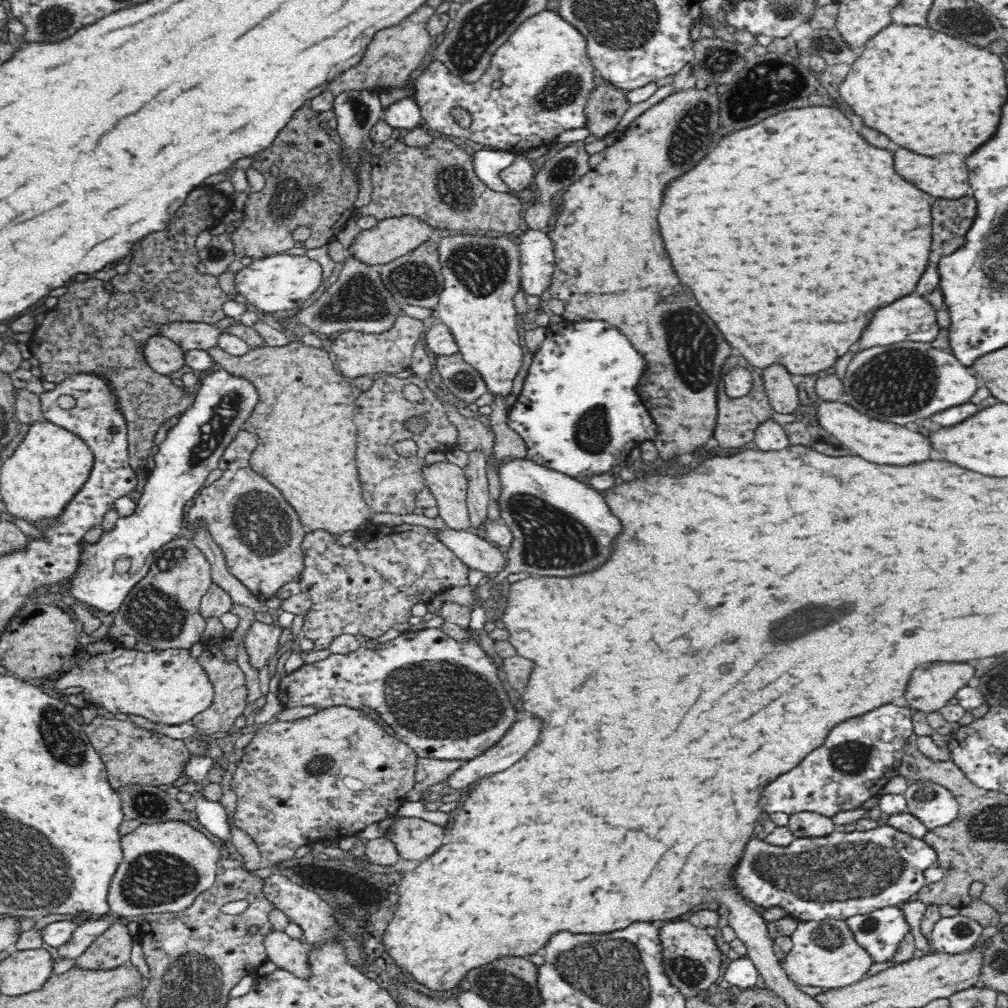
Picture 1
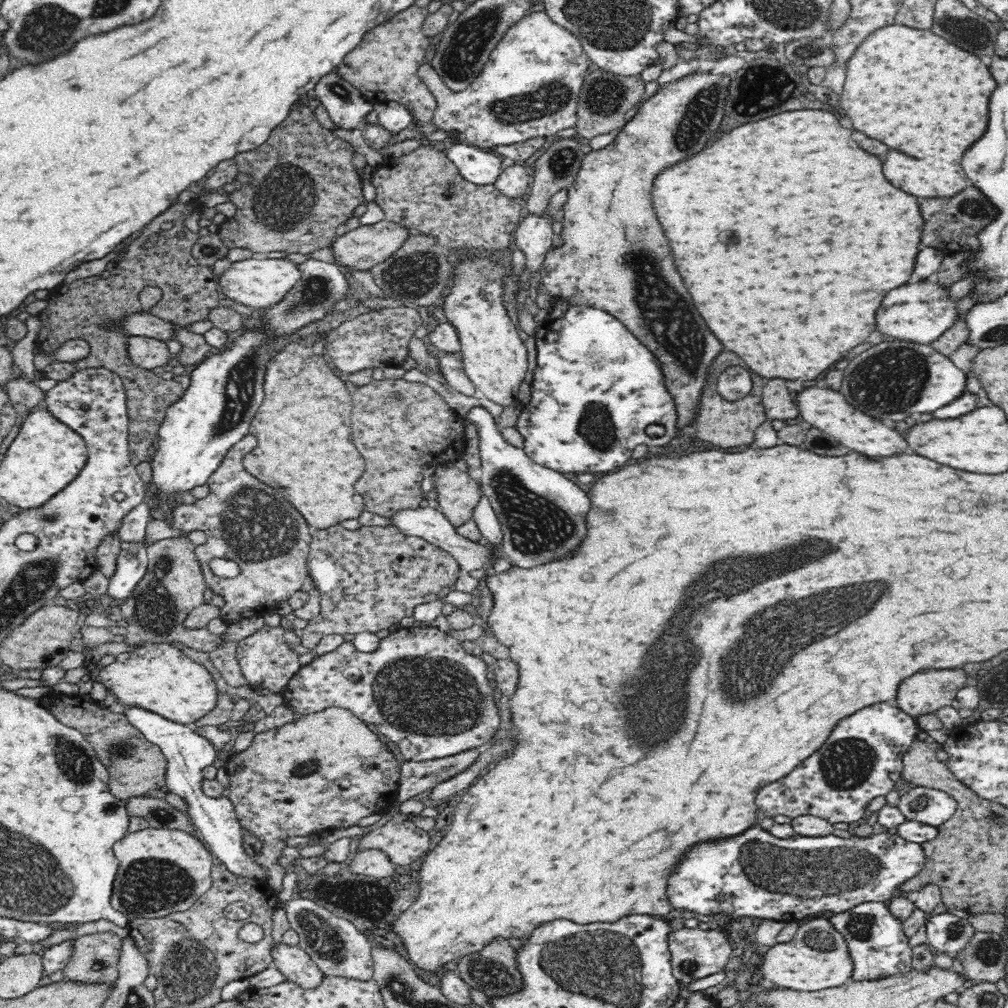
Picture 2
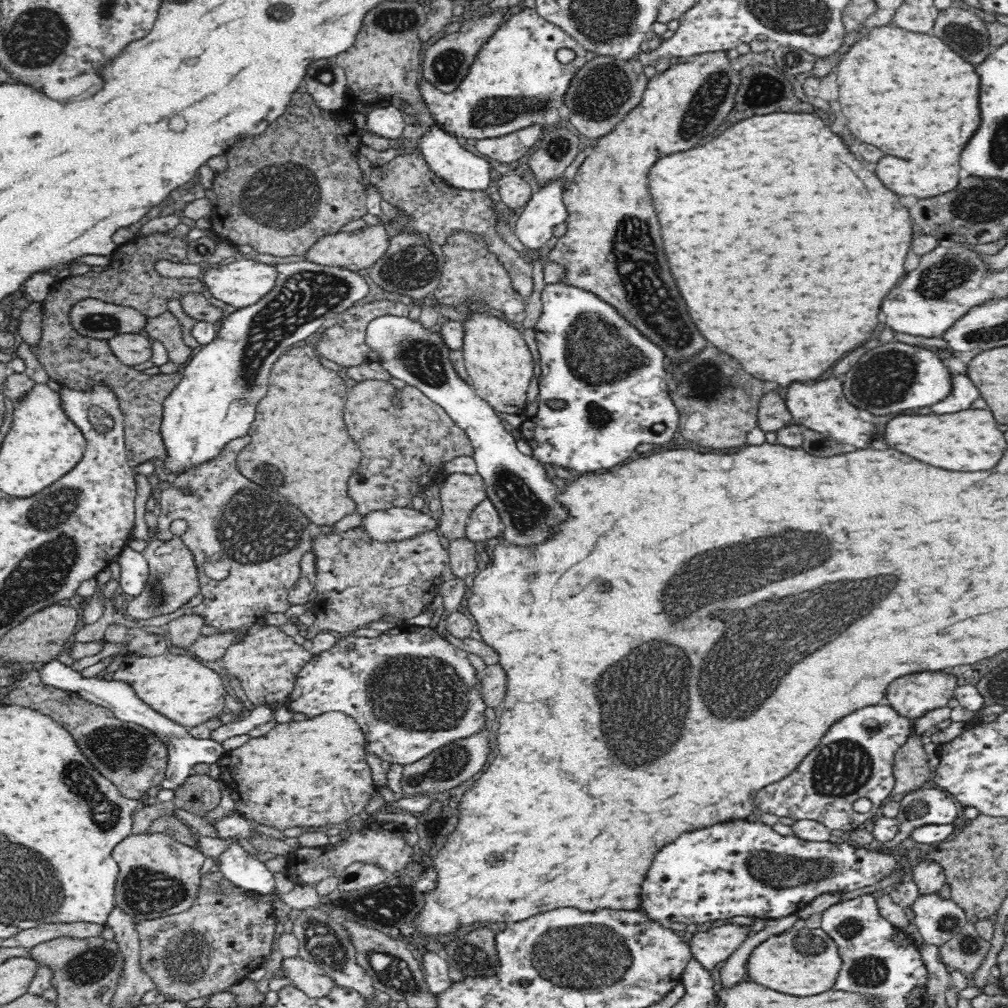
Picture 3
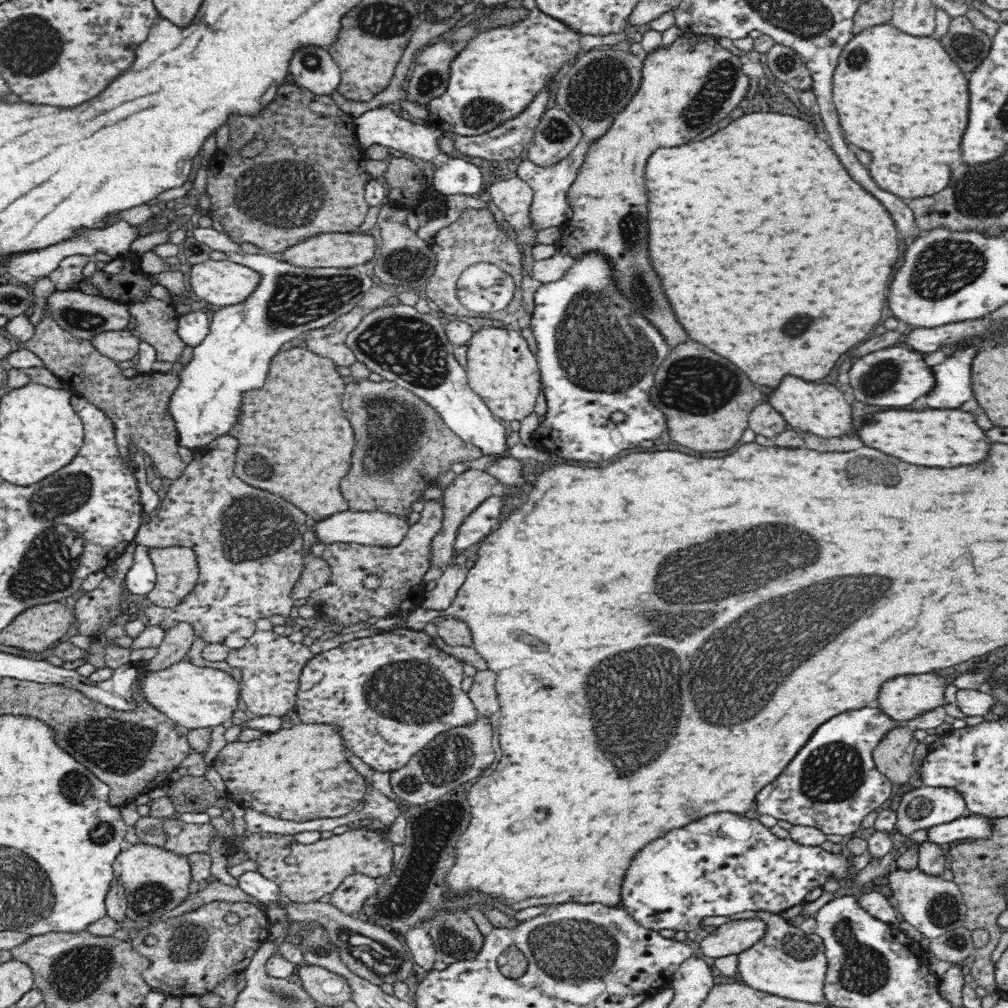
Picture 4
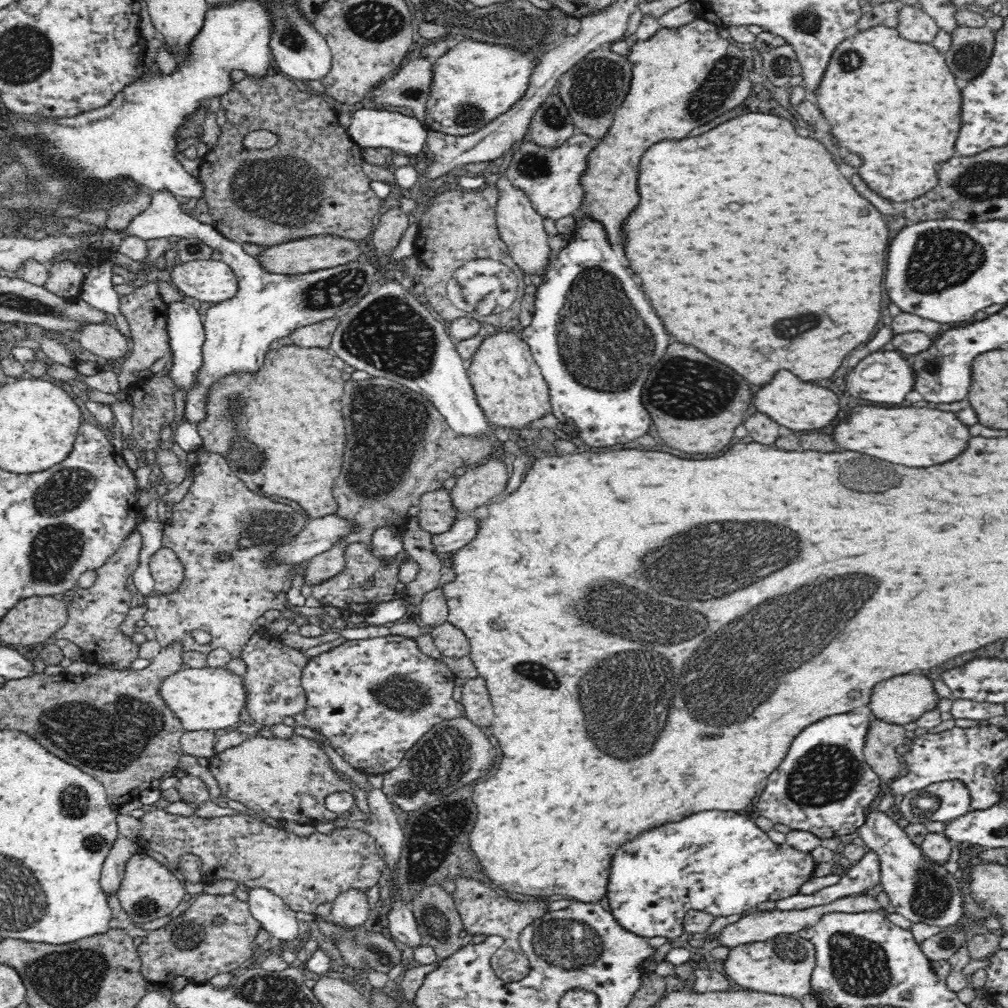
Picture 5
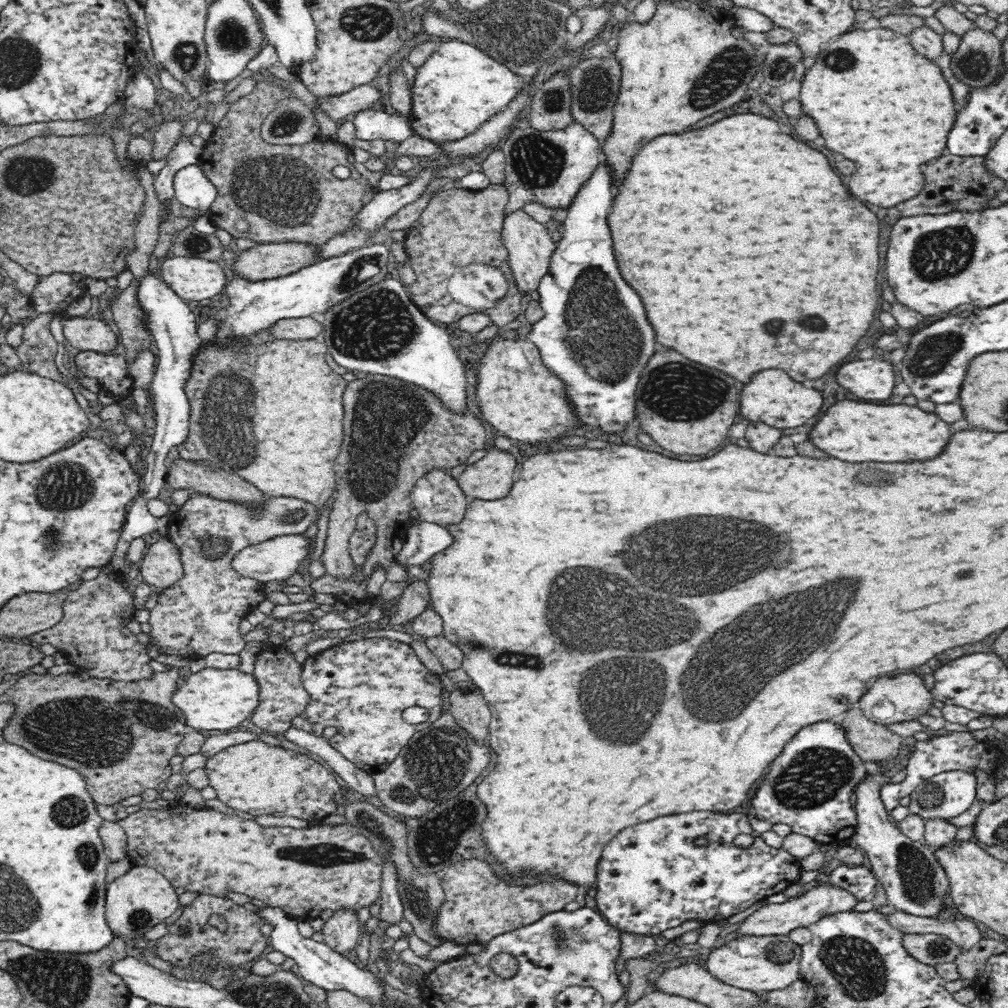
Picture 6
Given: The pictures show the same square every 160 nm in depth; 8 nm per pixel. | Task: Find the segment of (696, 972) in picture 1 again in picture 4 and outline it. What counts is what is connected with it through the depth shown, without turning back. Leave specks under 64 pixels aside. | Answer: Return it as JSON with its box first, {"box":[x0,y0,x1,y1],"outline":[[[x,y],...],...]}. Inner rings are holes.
{"box":[699,918,765,958],"outline":[[[760,918],[728,921],[699,942],[699,954],[710,958],[738,955],[762,938],[765,922]]]}

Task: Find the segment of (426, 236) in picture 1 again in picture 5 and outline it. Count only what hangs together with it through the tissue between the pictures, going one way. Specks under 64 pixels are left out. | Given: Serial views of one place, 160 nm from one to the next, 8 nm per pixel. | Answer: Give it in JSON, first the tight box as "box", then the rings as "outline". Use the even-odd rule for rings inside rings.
{"box":[258,235,362,275],"outline":[[[316,235],[267,248],[258,255],[258,259],[261,260],[262,267],[269,272],[299,275],[340,267],[356,261],[360,254],[362,248],[357,240],[336,235]]]}

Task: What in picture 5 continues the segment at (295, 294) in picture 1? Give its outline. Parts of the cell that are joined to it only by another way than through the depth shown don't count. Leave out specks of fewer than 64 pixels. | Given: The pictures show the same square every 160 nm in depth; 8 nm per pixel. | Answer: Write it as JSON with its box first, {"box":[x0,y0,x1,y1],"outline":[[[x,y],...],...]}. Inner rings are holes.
{"box":[171,260,240,307],"outline":[[[192,260],[174,265],[171,277],[185,299],[200,301],[204,307],[230,301],[240,291],[237,274],[222,260]]]}

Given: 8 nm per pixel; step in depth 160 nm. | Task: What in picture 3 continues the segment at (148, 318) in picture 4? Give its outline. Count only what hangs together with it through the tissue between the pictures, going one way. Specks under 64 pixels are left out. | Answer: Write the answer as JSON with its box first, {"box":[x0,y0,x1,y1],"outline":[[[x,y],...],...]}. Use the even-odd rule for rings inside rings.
{"box":[146,311,196,365],"outline":[[[170,311],[160,317],[150,317],[146,336],[164,345],[169,361],[182,365],[193,357],[196,350],[184,342],[178,321]]]}

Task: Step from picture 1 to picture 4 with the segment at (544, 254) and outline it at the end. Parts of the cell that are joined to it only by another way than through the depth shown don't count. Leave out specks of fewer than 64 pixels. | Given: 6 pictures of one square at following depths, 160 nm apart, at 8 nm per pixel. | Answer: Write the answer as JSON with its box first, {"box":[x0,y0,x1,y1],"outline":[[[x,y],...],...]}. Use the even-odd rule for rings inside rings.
{"box":[516,139,590,233],"outline":[[[583,139],[578,142],[577,147],[574,148],[568,158],[560,160],[558,164],[548,168],[540,168],[530,162],[529,159],[521,161],[517,166],[516,176],[526,181],[533,190],[533,201],[529,206],[529,228],[534,232],[537,233],[540,230],[546,230],[546,228],[552,228],[552,226],[556,225],[562,226],[564,222],[570,220],[572,210],[566,200],[566,193],[575,181],[578,170],[586,158],[589,146],[590,142]]]}

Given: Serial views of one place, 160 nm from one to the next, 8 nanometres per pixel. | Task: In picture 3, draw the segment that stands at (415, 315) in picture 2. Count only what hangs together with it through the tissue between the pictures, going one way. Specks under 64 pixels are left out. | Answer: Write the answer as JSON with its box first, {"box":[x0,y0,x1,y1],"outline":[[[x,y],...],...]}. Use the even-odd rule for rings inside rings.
{"box":[316,300,410,370],"outline":[[[398,300],[371,301],[363,306],[354,305],[347,309],[339,321],[333,321],[326,326],[323,336],[316,344],[317,356],[338,363],[344,370],[354,366],[360,366],[364,362],[379,362],[380,355],[372,346],[368,345],[368,324],[380,316],[396,316],[399,318],[409,318],[410,306],[404,305]]]}

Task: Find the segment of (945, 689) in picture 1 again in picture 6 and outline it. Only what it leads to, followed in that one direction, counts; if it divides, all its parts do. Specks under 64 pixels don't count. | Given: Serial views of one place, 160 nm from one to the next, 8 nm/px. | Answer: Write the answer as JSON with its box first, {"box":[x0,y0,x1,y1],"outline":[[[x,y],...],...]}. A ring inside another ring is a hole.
{"box":[857,673,933,725],"outline":[[[901,673],[876,680],[859,700],[857,708],[871,721],[888,725],[906,722],[906,720],[916,720],[920,716],[928,714],[928,710],[933,706],[933,699],[932,691],[926,688],[919,675]]]}

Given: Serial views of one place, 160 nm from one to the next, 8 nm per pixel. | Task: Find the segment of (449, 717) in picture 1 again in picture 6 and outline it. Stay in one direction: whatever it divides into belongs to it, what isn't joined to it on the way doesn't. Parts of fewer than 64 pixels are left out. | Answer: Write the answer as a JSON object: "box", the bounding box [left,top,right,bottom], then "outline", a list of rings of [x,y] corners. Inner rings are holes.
{"box":[292,638,445,776],"outline":[[[363,638],[333,645],[318,654],[312,653],[302,666],[301,681],[310,693],[310,702],[306,706],[306,712],[292,720],[293,726],[314,736],[326,737],[329,745],[341,756],[372,776],[386,771],[410,742],[411,737],[426,728],[432,720],[438,720],[444,713],[442,694],[445,690],[440,675],[430,672],[412,647],[400,640]],[[410,706],[426,708],[429,719],[420,724],[406,723],[402,712]]]}

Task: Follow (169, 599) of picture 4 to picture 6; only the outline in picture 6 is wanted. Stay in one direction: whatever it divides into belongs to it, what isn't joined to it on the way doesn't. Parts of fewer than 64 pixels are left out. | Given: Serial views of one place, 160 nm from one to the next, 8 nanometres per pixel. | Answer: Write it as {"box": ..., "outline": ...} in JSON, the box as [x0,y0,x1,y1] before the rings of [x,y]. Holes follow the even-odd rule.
{"box":[138,537,183,590],"outline":[[[162,537],[151,544],[150,550],[138,567],[146,583],[162,590],[183,577],[183,566],[178,548]]]}

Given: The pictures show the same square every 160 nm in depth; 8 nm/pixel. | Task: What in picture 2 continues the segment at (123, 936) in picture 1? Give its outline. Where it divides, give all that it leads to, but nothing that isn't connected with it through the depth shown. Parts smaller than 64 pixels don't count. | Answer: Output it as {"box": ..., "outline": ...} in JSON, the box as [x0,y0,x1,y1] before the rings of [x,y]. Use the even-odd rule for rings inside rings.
{"box":[62,932,123,982],"outline":[[[102,932],[76,938],[70,962],[62,969],[66,979],[75,981],[116,982],[123,938]]]}

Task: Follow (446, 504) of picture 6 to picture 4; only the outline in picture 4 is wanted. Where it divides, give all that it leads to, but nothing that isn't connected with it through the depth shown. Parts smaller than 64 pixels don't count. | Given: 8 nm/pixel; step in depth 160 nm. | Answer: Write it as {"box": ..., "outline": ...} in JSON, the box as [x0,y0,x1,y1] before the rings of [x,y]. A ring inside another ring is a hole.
{"box":[310,500,442,631],"outline":[[[428,500],[424,503],[421,517],[410,526],[408,534],[398,546],[390,548],[347,542],[328,543],[321,558],[330,569],[329,579],[325,585],[310,593],[315,608],[330,620],[327,627],[337,631],[339,626],[366,622],[372,616],[398,616],[404,619],[417,606],[422,605],[427,591],[424,574],[433,564],[432,543],[440,532],[442,517],[441,501]],[[370,576],[376,576],[380,586],[366,588],[364,580]]]}

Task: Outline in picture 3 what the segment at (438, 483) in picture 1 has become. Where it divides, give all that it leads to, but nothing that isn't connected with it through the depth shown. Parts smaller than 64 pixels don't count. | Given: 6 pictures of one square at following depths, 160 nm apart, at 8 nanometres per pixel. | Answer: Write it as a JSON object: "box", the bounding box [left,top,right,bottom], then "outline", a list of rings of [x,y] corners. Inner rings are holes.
{"box":[439,473,487,541],"outline":[[[454,473],[439,488],[441,500],[440,536],[443,541],[463,537],[474,507],[487,499],[485,482],[476,474]]]}

